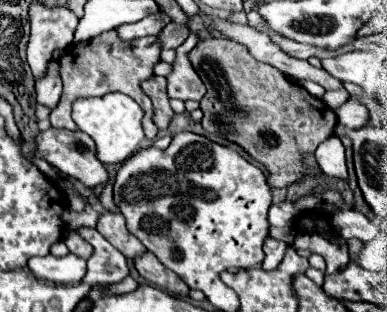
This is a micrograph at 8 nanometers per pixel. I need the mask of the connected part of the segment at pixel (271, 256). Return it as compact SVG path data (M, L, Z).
M266 238L264 240L264 254L266 254L266 258L262 262L262 268L264 270L274 270L282 262L286 250L288 250L286 242L274 240L274 238Z

